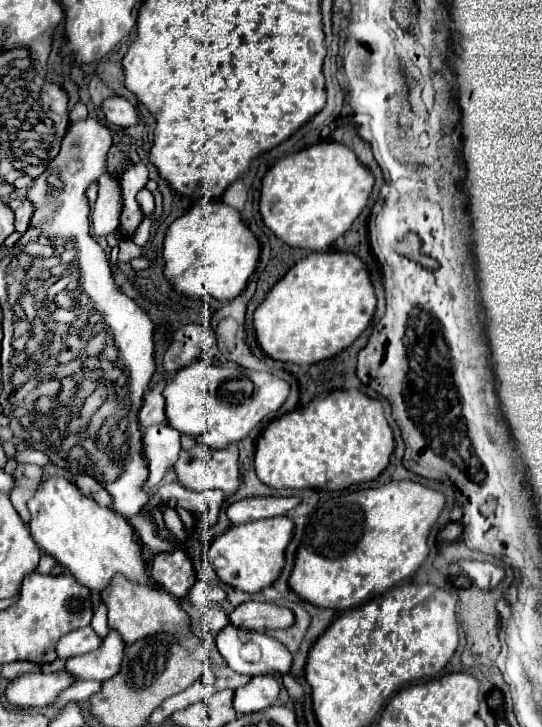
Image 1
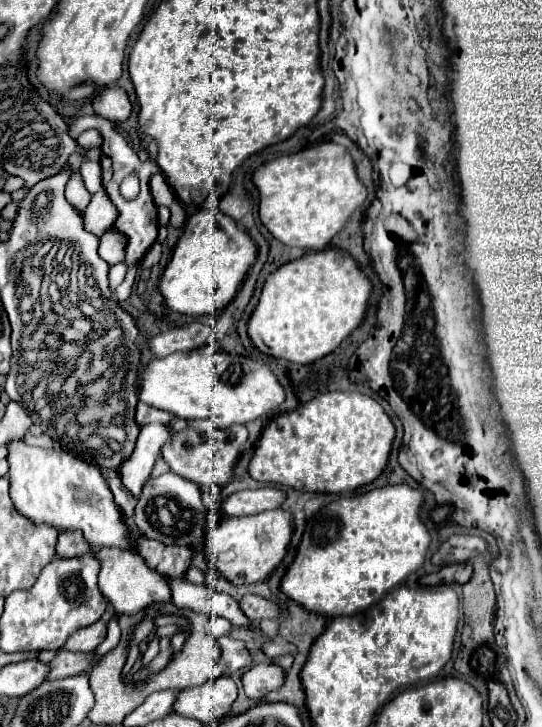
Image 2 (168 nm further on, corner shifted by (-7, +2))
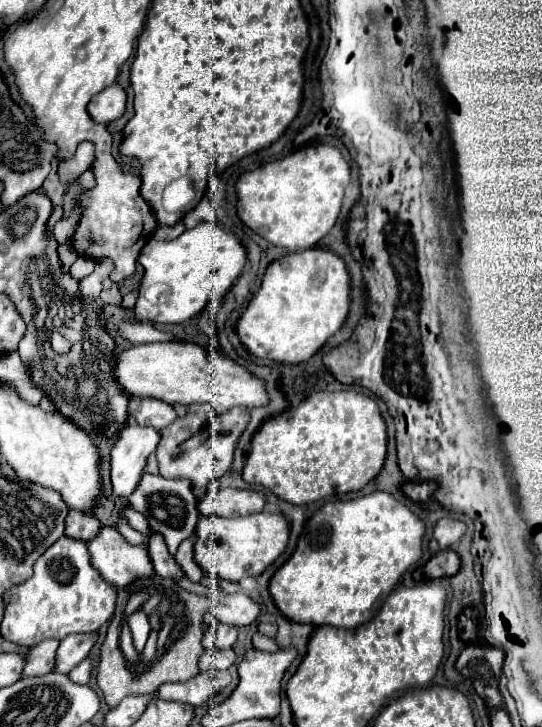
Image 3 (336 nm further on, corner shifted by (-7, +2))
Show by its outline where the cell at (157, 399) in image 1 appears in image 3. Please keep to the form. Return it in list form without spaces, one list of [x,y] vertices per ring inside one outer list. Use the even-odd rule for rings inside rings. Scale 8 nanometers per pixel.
[[[143,399],[133,415],[139,425],[149,425],[149,427],[155,427],[157,431],[161,431],[165,425],[177,419],[175,409],[171,405],[155,399]]]

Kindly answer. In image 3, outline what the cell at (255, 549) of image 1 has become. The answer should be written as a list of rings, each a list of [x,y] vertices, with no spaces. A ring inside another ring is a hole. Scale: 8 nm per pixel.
[[[253,513],[247,517],[203,517],[197,523],[195,561],[213,575],[227,581],[241,581],[243,577],[259,577],[287,547],[289,523],[283,515]]]

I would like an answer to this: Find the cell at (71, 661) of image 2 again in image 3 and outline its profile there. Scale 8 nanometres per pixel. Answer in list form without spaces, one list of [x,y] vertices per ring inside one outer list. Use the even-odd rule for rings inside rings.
[[[43,641],[39,645],[35,645],[29,655],[25,657],[27,659],[27,665],[25,665],[25,675],[29,677],[39,677],[39,675],[45,675],[45,673],[51,673],[53,671],[53,665],[55,665],[55,657],[57,657],[57,645],[59,641]]]

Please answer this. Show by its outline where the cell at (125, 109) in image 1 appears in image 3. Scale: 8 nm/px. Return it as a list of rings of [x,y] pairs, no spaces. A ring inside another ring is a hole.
[[[113,83],[89,101],[87,111],[91,119],[95,115],[97,123],[111,123],[125,113],[125,101],[127,101],[125,91],[117,83]]]

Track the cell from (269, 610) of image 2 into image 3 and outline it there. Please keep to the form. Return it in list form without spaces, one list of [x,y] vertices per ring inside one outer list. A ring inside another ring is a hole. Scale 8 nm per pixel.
[[[233,593],[233,595],[221,595],[213,607],[213,613],[221,623],[245,627],[259,619],[261,605],[245,593]]]

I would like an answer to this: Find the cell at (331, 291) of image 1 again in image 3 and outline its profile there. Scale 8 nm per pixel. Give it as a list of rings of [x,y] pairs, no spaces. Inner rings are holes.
[[[307,249],[273,261],[257,295],[237,321],[241,343],[257,357],[279,363],[309,361],[345,323],[351,307],[351,277],[345,261],[329,249]]]

